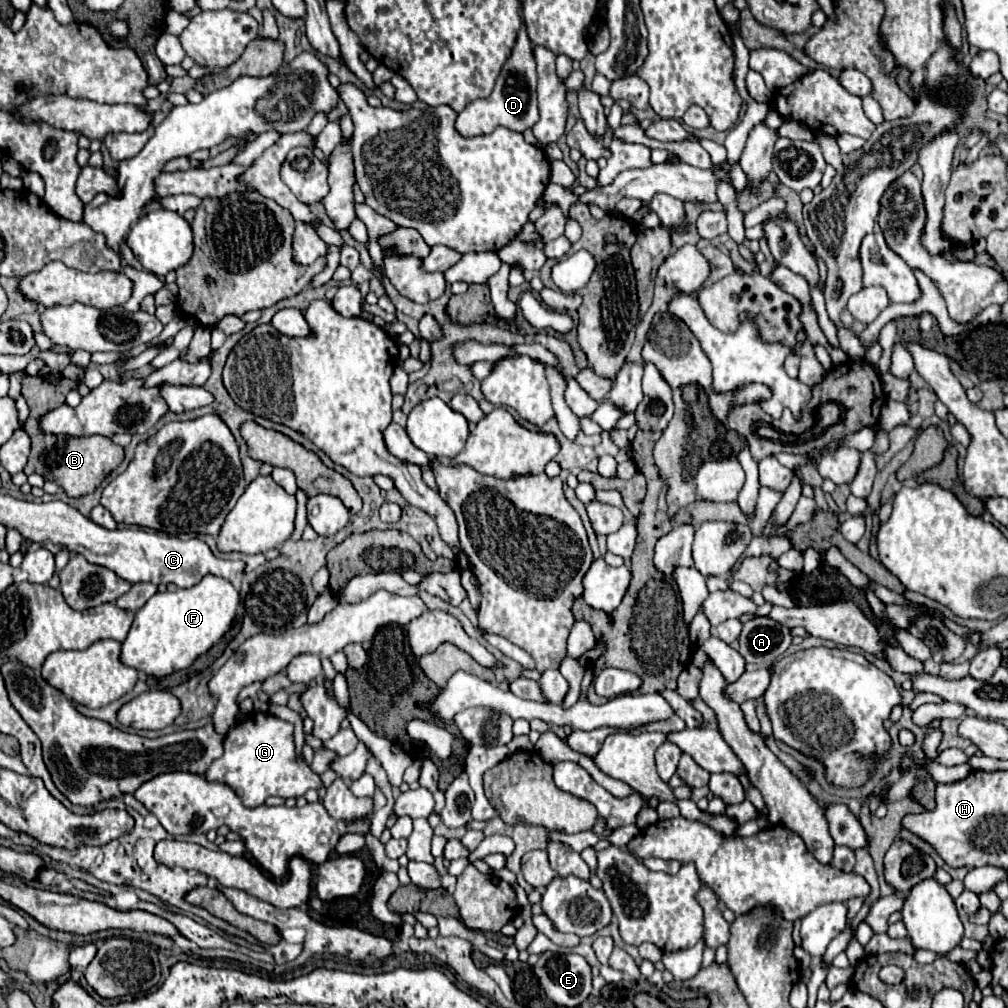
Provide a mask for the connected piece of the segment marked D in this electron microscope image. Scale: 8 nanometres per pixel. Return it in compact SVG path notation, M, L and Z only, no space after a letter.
M522 22L516 46L512 48L506 64L500 70L500 76L496 78L494 90L486 100L476 100L468 104L456 120L456 128L464 136L476 136L476 134L490 134L496 126L506 126L516 132L524 132L526 128L532 128L538 122L538 108L536 108L536 62L532 54L532 42L526 34L526 26Z

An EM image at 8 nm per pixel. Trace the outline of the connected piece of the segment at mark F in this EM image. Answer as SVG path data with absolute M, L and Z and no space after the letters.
M204 576L192 588L176 592L156 592L142 610L136 612L128 638L122 642L122 662L150 676L168 676L188 668L200 654L206 654L232 626L240 604L240 592L230 580Z

